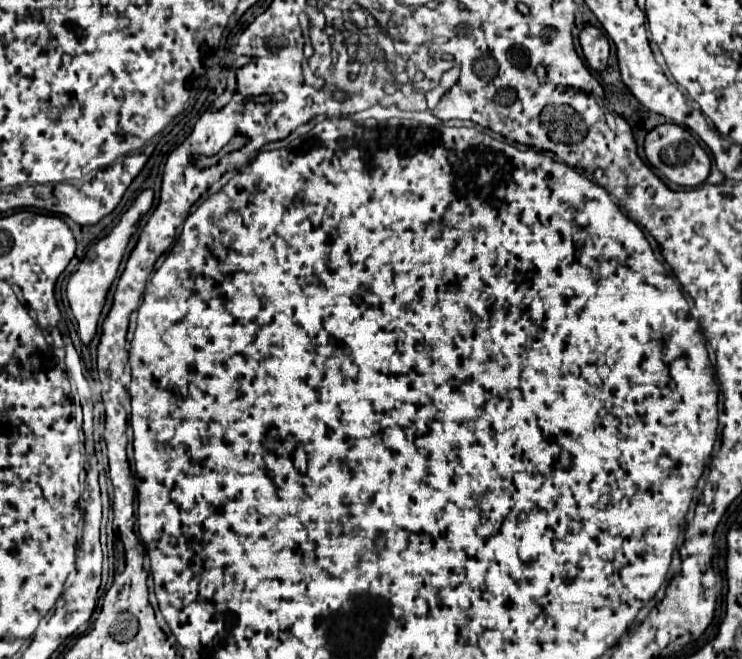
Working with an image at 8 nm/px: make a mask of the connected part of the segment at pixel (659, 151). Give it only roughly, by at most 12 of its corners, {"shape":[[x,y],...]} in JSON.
{"shape":[[686,128],[648,132],[648,162],[694,188],[710,174],[708,154]]}

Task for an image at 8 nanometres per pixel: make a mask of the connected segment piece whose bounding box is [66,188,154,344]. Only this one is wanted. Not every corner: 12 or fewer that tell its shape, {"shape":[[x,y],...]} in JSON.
{"shape":[[140,192],[106,238],[90,248],[66,296],[84,344],[94,338],[126,244],[152,208]]}

